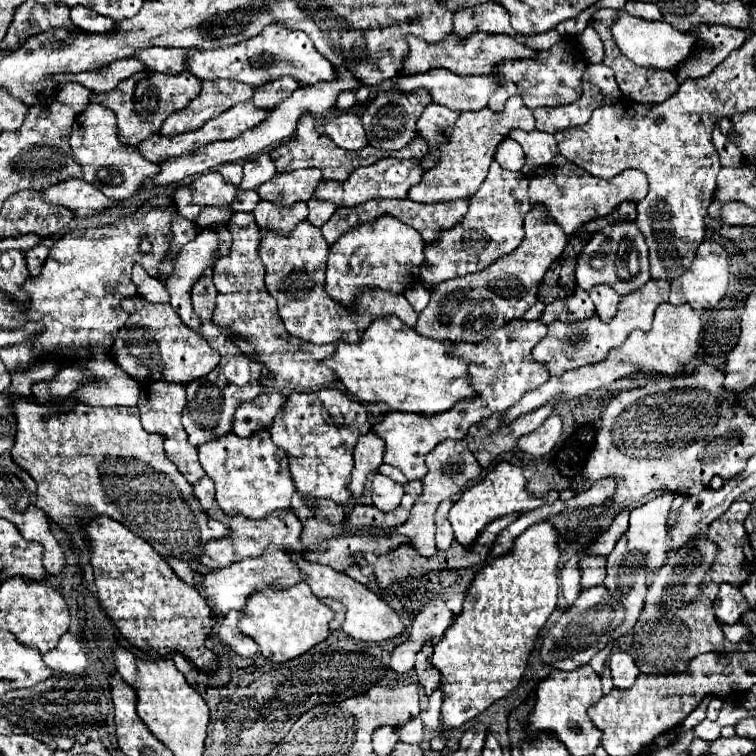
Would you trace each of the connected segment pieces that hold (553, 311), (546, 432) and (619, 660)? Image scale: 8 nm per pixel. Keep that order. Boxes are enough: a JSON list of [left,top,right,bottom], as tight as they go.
[[541,287,595,325],[517,415,563,457],[609,649,639,689]]

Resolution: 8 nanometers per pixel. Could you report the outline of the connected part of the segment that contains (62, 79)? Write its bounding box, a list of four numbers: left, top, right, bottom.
[57,57,143,93]

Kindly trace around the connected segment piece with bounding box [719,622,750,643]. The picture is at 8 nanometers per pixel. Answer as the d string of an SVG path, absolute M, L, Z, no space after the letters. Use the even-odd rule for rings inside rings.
M741 622L738 624L731 625L719 625L721 627L721 631L725 633L725 637L729 639L729 641L733 641L733 643L739 643L747 633L750 631L747 631L747 627L745 625L741 625Z

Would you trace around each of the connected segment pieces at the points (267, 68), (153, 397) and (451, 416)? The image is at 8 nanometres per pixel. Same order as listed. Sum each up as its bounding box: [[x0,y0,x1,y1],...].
[[187,27,335,87],[139,381,205,485],[371,319,549,479]]

